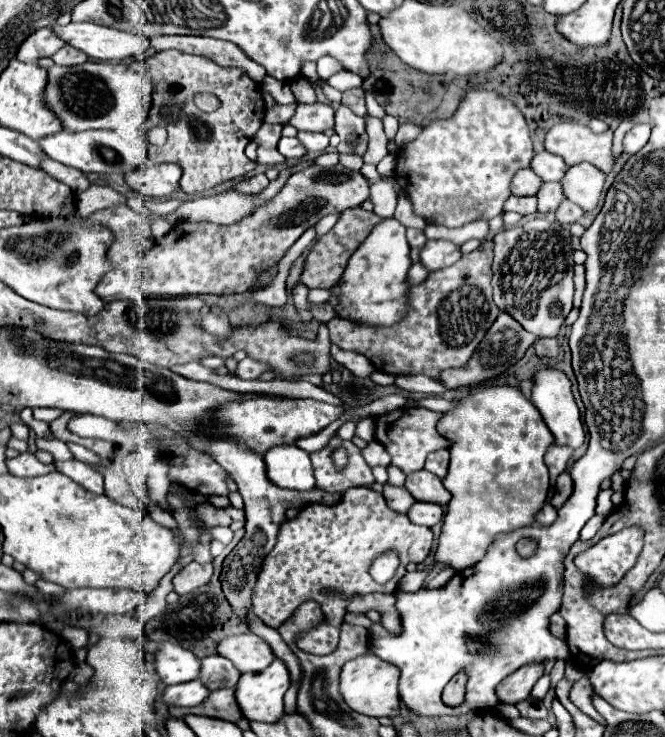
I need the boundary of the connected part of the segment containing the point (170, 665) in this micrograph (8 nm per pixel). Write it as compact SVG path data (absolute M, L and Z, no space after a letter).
M160 641L154 653L154 669L160 675L162 683L174 685L198 679L200 661L184 647L168 641Z

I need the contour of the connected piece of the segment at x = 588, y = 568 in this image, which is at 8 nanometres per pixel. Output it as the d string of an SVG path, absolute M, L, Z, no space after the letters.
M627 527L582 551L574 563L582 573L590 575L594 585L616 585L622 575L630 571L632 565L636 565L643 545L644 529Z

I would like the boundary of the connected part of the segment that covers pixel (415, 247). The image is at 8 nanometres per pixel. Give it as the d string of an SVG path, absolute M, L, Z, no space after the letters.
M408 229L406 237L408 237L408 245L410 245L410 259L414 261L414 255L416 255L416 261L418 261L418 253L426 243L426 235L418 229Z

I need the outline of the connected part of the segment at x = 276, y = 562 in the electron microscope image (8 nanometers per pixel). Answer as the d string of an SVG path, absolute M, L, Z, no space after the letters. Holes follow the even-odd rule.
M352 487L342 493L340 503L322 505L310 503L300 509L294 519L280 527L278 543L262 563L258 583L252 593L254 613L272 629L278 629L294 611L306 603L316 601L322 607L324 621L308 631L296 635L296 645L304 653L328 655L338 645L340 626L346 607L356 593L394 593L400 579L406 575L408 563L424 563L432 547L432 529L414 525L404 513L392 511L382 493L370 487ZM388 549L400 551L400 569L386 585L374 583L368 573L370 561Z

